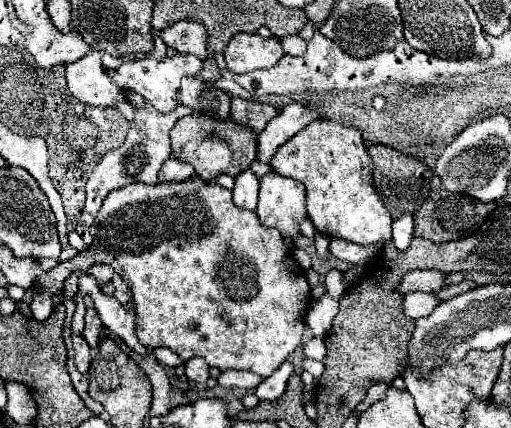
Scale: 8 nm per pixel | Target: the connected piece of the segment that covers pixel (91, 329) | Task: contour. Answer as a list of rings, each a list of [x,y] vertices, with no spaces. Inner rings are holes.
[[[89,295],[83,297],[85,305],[87,305],[87,315],[85,315],[85,329],[83,329],[83,337],[85,341],[89,343],[91,349],[97,349],[99,347],[99,335],[103,331],[103,325],[101,325],[101,319],[93,307],[93,299]]]

